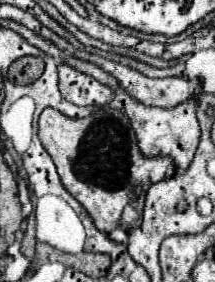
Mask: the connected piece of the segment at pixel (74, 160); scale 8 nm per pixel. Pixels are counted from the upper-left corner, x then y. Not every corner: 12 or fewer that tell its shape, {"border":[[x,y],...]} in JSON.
{"border":[[111,106],[45,108],[39,138],[105,234],[143,212],[169,156],[143,156]]}

